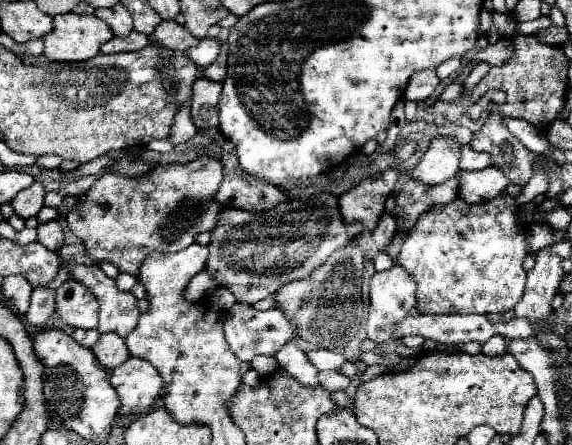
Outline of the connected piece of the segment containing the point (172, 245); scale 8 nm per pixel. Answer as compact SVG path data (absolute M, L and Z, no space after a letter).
M200 155L198 159L186 163L186 165L166 165L166 167L154 167L150 175L138 177L138 179L126 179L122 175L108 173L100 177L94 187L88 191L86 201L76 203L66 221L68 229L86 243L86 251L94 261L108 259L120 267L124 273L138 275L138 267L142 259L152 251L180 251L194 243L196 235L202 231L212 231L218 221L220 205L212 199L212 195L218 191L222 183L224 167L218 157L212 155Z

